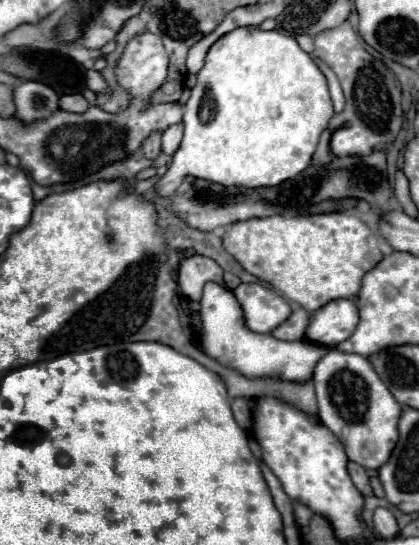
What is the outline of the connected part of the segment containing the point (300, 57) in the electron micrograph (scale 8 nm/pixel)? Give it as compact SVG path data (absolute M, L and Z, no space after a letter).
M236 28L228 34L224 34L208 52L206 56L206 64L204 68L198 72L198 84L192 88L192 96L190 100L186 102L184 106L184 138L180 142L180 148L174 152L174 158L172 158L172 164L168 168L168 172L160 178L158 182L158 192L162 196L170 196L178 186L180 182L186 178L186 176L194 176L194 178L202 178L202 180L210 180L214 184L222 184L222 186L242 186L242 188L272 188L272 186L278 186L282 184L282 180L290 180L294 176L298 176L298 172L306 170L310 166L310 160L312 160L312 154L318 146L318 138L320 134L326 130L328 126L328 120L332 118L334 114L334 108L332 108L332 100L330 100L330 92L328 92L328 84L326 84L326 78L324 74L318 70L318 66L312 62L310 54L306 54L298 42L290 36L284 36L276 30L272 32L262 32L258 28Z

